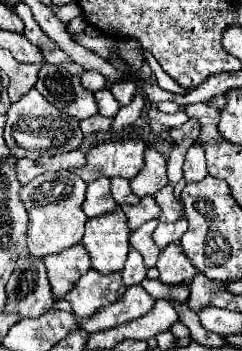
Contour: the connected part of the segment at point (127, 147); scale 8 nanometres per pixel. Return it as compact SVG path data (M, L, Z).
M111 140L93 146L87 152L87 164L75 170L85 182L97 180L97 176L121 176L131 180L143 168L143 140Z

